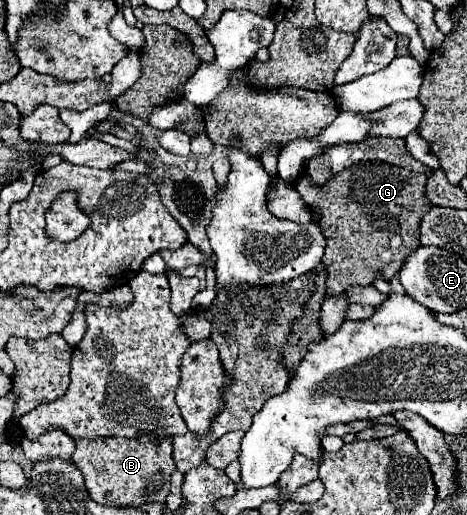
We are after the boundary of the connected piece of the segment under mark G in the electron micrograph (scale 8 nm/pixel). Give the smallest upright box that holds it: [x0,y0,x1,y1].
[293,161,431,295]

